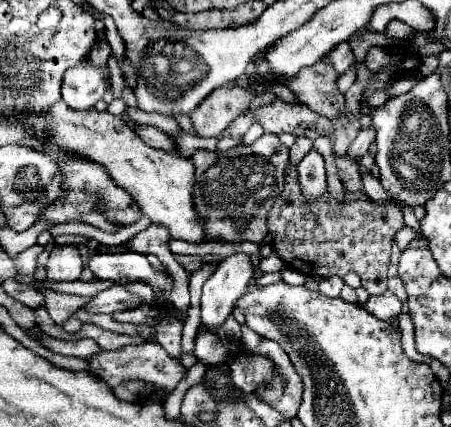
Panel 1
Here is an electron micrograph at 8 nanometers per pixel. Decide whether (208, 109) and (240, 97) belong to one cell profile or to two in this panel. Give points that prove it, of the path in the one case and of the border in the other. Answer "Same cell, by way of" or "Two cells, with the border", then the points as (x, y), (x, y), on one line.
Same cell, by way of (206, 104)

